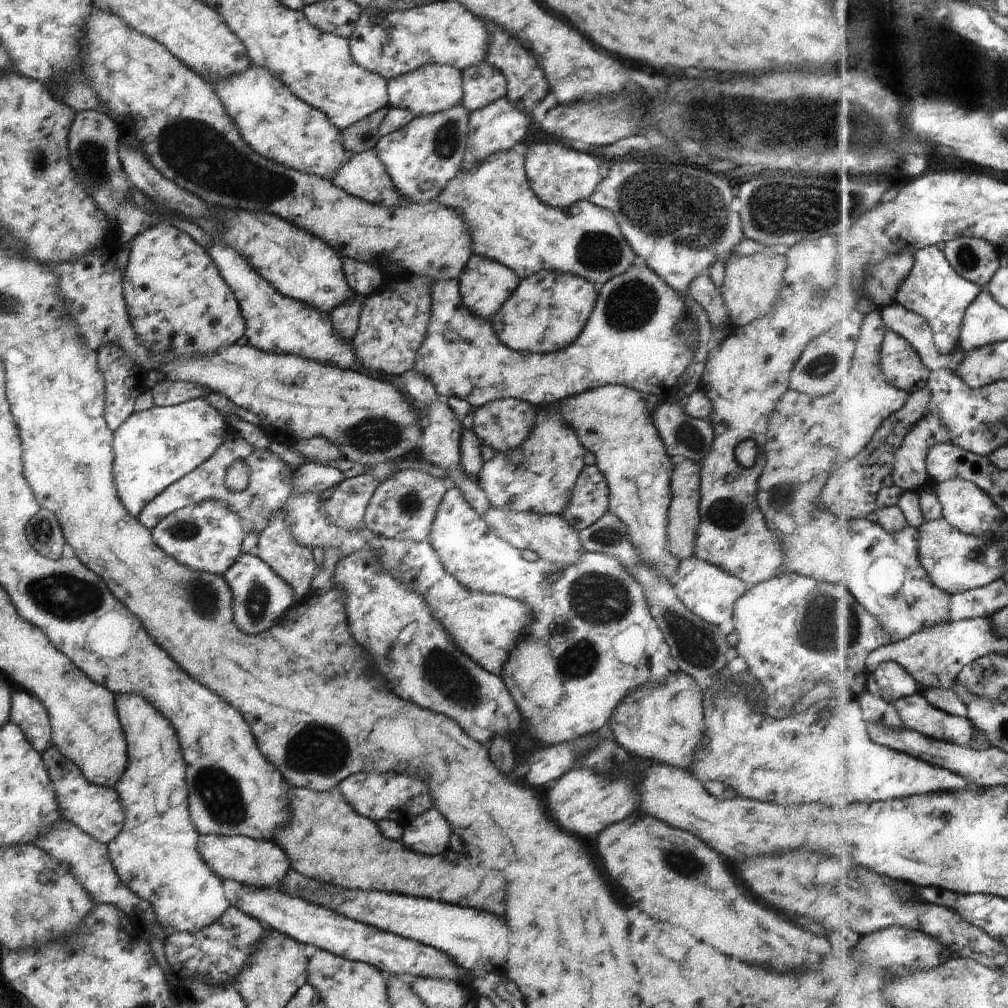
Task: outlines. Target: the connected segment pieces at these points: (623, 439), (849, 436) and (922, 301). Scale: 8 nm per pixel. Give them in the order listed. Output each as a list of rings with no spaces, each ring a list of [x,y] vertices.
[[[605,385],[580,392],[575,396],[563,398],[561,402],[551,403],[549,406],[547,406],[547,408],[549,408],[551,411],[556,411],[556,416],[561,421],[563,421],[565,425],[571,428],[586,452],[590,452],[594,456],[594,464],[599,469],[599,472],[603,475],[603,478],[605,478],[607,488],[609,489],[608,510],[626,526],[626,531],[629,535],[630,543],[638,550],[640,557],[645,559],[648,563],[651,563],[652,567],[660,572],[660,575],[669,578],[675,574],[679,561],[676,558],[673,558],[666,549],[666,514],[670,501],[669,479],[673,465],[671,464],[670,457],[668,457],[667,453],[664,452],[665,447],[662,445],[658,432],[653,426],[652,414],[655,410],[655,407],[658,405],[659,400],[660,399],[656,396],[641,391],[636,391],[635,389],[623,385]]]
[[[879,308],[866,316],[856,346],[850,381],[843,379],[833,392],[822,397],[810,397],[788,388],[769,413],[766,441],[762,446],[765,458],[754,497],[767,528],[780,544],[783,572],[851,586],[855,598],[878,619],[890,638],[897,642],[932,626],[951,623],[952,595],[931,583],[930,574],[920,561],[920,529],[908,526],[905,530],[891,534],[891,531],[885,530],[876,521],[873,524],[865,519],[849,520],[849,517],[842,519],[833,516],[819,500],[819,486],[824,485],[833,464],[849,462],[859,454],[871,442],[873,434],[883,422],[902,409],[907,396],[911,395],[903,389],[892,387],[883,372],[881,348],[888,330],[881,320]]]
[[[935,245],[919,248],[914,252],[915,270],[902,284],[895,302],[905,309],[922,316],[934,330],[934,341],[941,354],[953,354],[960,351],[962,326],[966,318],[966,310],[983,290],[977,283],[971,282],[951,266],[944,251]]]

